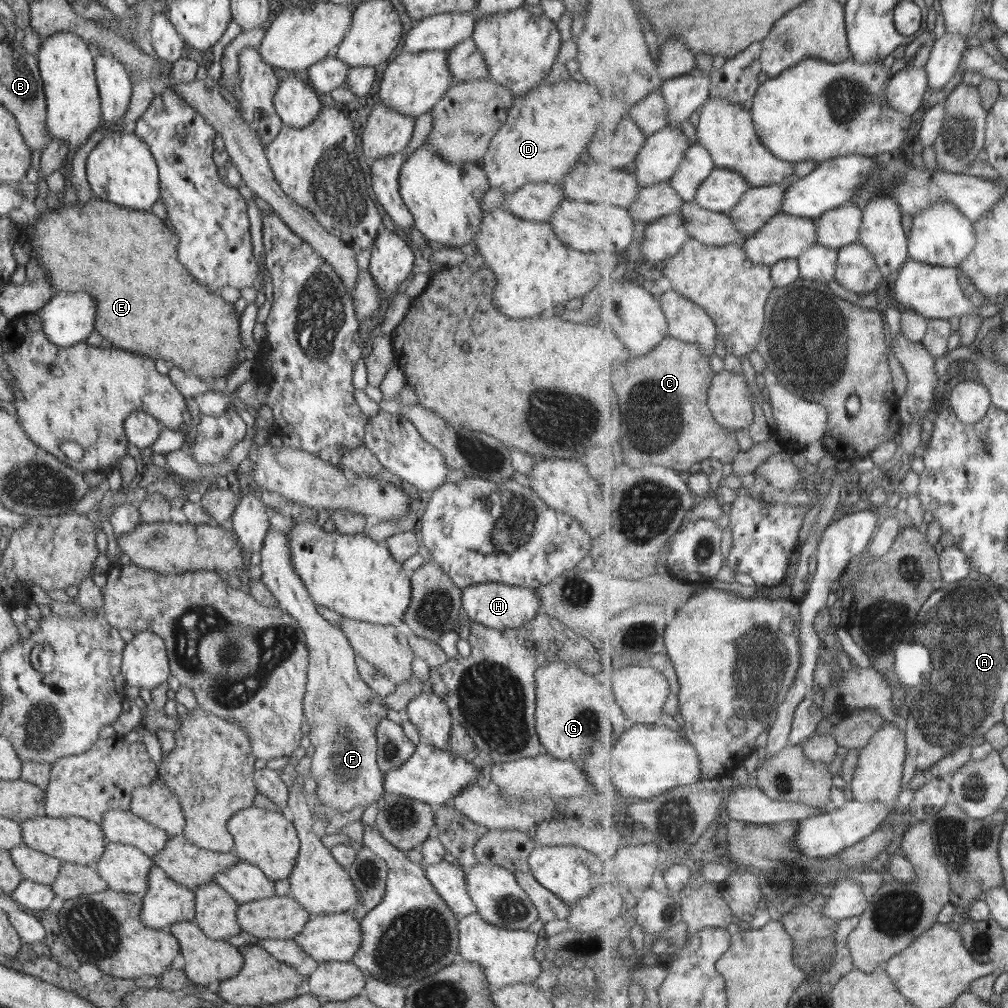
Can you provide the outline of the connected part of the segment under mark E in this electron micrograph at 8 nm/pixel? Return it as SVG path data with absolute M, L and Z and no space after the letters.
M92 198L89 202L77 203L71 205L62 201L60 203L54 204L50 202L50 208L45 210L40 216L36 215L34 225L28 224L25 227L26 234L31 231L34 234L34 239L32 239L32 251L30 253L30 259L36 258L38 264L42 266L40 270L44 270L48 274L48 278L52 280L52 288L57 292L62 292L62 290L72 290L72 292L88 292L96 298L98 306L96 308L96 332L106 338L109 342L113 344L113 347L120 348L124 351L129 351L132 353L138 353L140 356L146 356L147 358L153 359L164 359L171 362L172 366L177 366L178 368L187 372L187 370L196 370L200 379L205 381L213 381L218 378L228 378L232 372L240 365L238 361L238 351L244 351L244 344L242 344L242 338L240 338L240 314L236 313L236 308L234 304L226 302L221 295L215 294L212 296L212 292L208 292L206 286L200 288L200 284L196 284L196 280L192 280L192 276L188 276L188 272L184 272L182 264L176 260L176 230L172 232L166 228L165 222L162 222L158 217L154 216L151 211L136 211L129 210L126 208L118 207L114 204L102 201L98 198Z

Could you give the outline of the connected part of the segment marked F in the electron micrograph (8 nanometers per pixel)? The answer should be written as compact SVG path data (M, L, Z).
M268 528L262 544L262 581L267 590L277 599L277 603L289 613L297 622L305 635L306 648L308 648L308 680L303 703L305 720L310 726L311 744L311 777L318 785L315 797L330 806L334 812L350 812L354 806L360 806L366 812L371 804L375 804L383 795L384 774L377 763L378 745L376 744L376 728L381 720L387 718L388 708L384 698L376 695L360 676L355 663L355 652L350 646L345 633L340 627L332 626L318 614L313 599L309 596L302 580L296 575L289 556L288 536L286 533L276 533Z

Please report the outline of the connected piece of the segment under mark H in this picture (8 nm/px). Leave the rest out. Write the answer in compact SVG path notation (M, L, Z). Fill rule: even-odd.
M479 583L468 586L461 592L461 602L462 608L473 622L505 633L535 619L541 614L542 606L536 589L504 583Z

